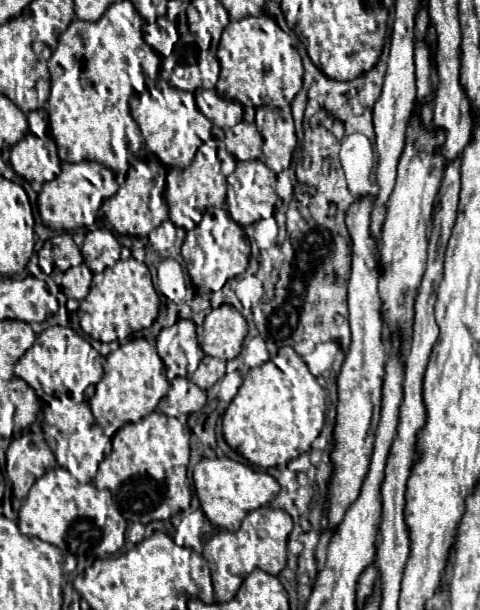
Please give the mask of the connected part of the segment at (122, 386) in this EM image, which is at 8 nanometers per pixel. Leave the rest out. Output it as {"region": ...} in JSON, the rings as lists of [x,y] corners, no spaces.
{"region":[[[143,337],[131,339],[111,351],[103,363],[105,375],[95,386],[95,394],[88,401],[95,421],[111,437],[123,423],[135,423],[155,411],[157,403],[167,395],[169,381],[165,377],[165,365],[157,349]]]}

